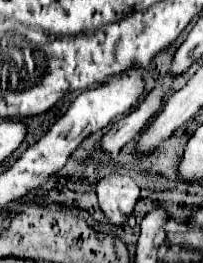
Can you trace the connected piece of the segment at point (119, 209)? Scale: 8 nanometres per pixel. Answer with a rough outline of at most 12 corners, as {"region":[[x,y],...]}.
{"region":[[113,171],[97,181],[99,209],[115,225],[139,199],[133,177]]}

